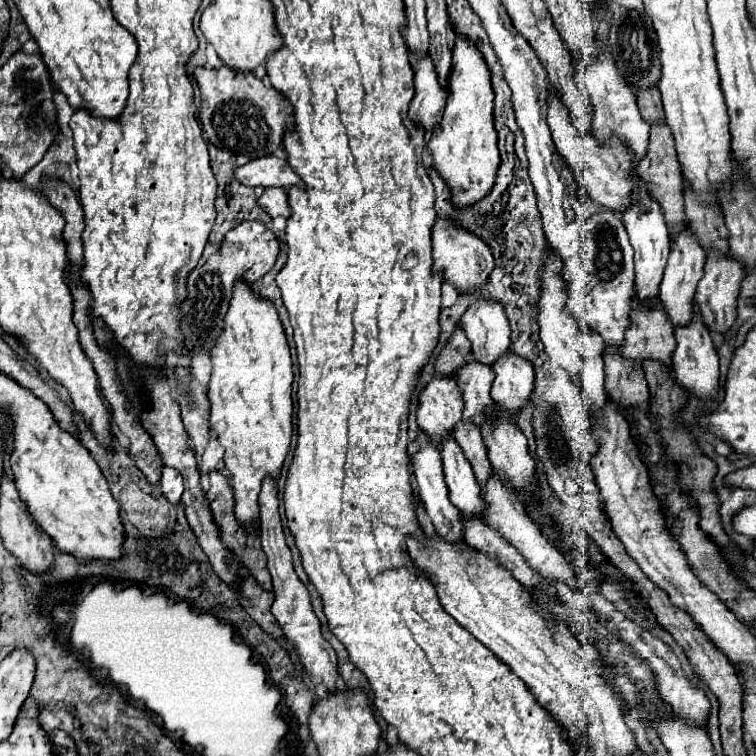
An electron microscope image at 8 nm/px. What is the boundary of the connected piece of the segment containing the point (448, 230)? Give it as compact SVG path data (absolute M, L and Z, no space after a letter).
M437 220L435 222L435 226L433 226L433 270L435 270L435 274L441 272L441 276L457 292L469 294L469 292L475 292L479 286L485 286L487 280L489 280L489 274L491 274L493 266L495 266L495 262L493 262L493 256L491 256L491 248L481 238L477 238L475 234L471 234L471 232L459 228L459 226L455 226L449 220Z

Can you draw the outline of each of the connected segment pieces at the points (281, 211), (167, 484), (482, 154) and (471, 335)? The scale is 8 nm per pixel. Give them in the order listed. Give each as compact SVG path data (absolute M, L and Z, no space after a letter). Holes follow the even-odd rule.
M265 188L263 196L259 198L259 206L271 216L289 218L289 202L287 202L287 188Z
M163 468L161 486L163 486L163 496L165 496L171 504L179 504L179 502L181 502L183 478L181 478L181 474L179 474L177 470L173 470L173 468Z
M459 36L453 50L453 66L449 74L449 102L443 112L439 130L431 136L427 150L431 152L433 168L451 190L451 204L455 208L473 206L491 190L499 168L497 134L493 128L493 90L487 64L479 50ZM479 184L479 192L469 192Z
M477 298L461 318L463 330L473 346L473 356L481 364L493 366L511 348L509 320L501 304Z

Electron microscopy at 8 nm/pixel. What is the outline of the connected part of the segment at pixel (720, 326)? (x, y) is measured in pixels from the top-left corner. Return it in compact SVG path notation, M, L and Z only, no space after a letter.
M719 252L707 254L705 274L697 286L695 302L699 306L699 312L703 314L703 324L707 324L707 328L711 332L725 336L731 330L733 322L737 320L737 296L739 296L739 288L741 288L743 278L745 278L745 272L741 270L741 264L731 254L729 256L723 256Z

